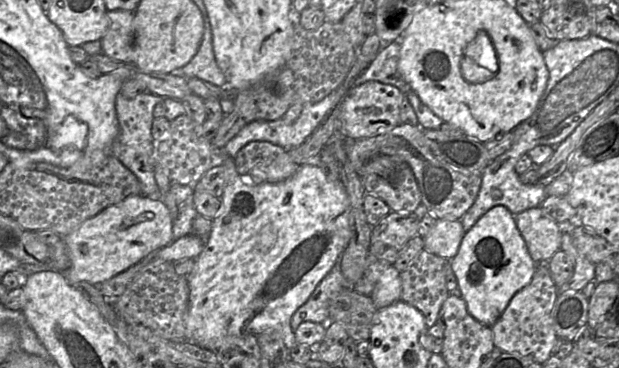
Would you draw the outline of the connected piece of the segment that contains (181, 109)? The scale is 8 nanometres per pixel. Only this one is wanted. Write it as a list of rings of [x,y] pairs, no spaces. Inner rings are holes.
[[[150,92],[139,94],[129,99],[119,93],[116,97],[115,110],[119,126],[119,134],[109,148],[121,163],[129,169],[139,180],[141,193],[151,199],[162,199],[162,194],[155,179],[151,157],[155,152],[156,142],[152,137],[153,110],[157,103],[163,101],[166,107],[165,118],[172,122],[177,117],[186,114],[185,107],[180,100],[163,98]]]

